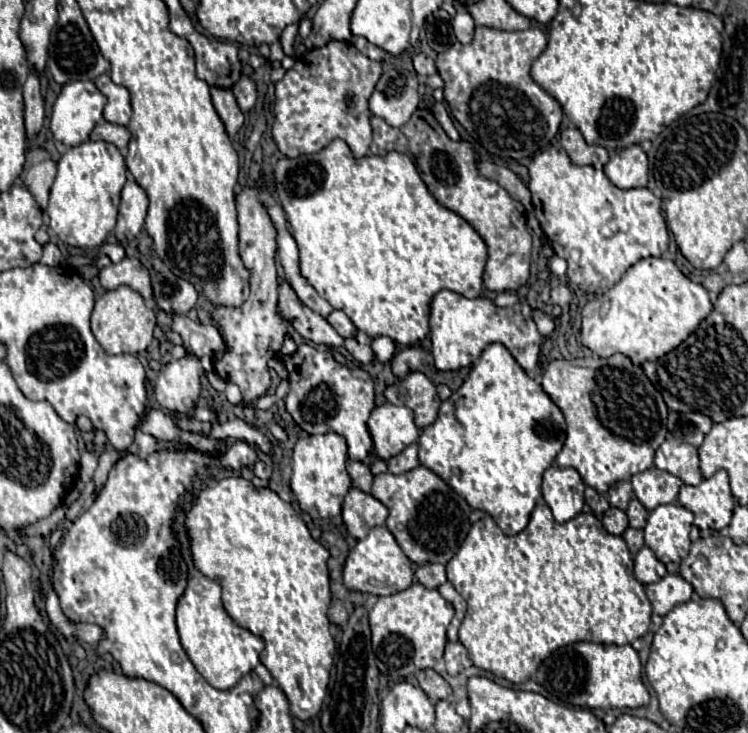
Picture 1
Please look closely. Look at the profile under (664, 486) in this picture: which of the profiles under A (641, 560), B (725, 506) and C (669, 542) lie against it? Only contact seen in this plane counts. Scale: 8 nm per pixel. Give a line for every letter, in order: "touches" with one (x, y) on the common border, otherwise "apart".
A: apart
B: touches (678, 492)
C: touches (662, 504)

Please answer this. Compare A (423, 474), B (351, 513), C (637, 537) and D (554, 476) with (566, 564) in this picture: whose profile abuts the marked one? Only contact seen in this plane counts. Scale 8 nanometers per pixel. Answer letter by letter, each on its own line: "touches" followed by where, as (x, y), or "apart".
A: touches (460, 546)
B: apart
C: touches (627, 546)
D: touches (553, 515)

